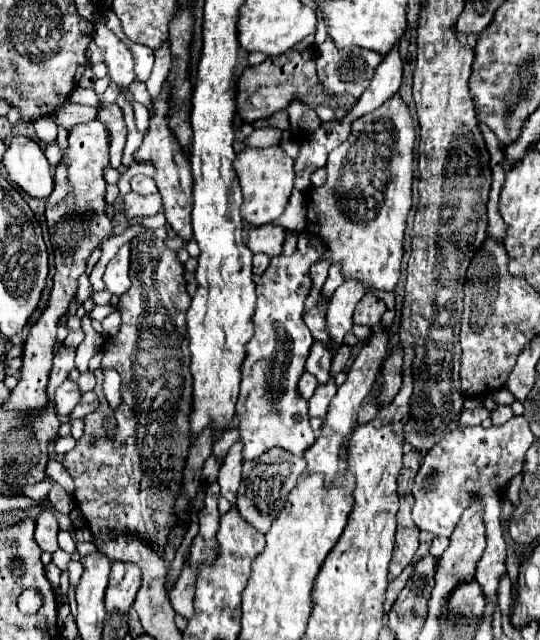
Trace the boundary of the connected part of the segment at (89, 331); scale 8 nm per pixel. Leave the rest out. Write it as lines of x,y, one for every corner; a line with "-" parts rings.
88,317
82,319
82,331
84,331
84,341
76,347
76,369
78,369
80,373
84,373
84,371
88,369
90,357
92,357
94,353
98,353
100,347
102,347
102,343
106,341
100,333
96,333
96,331
92,329

